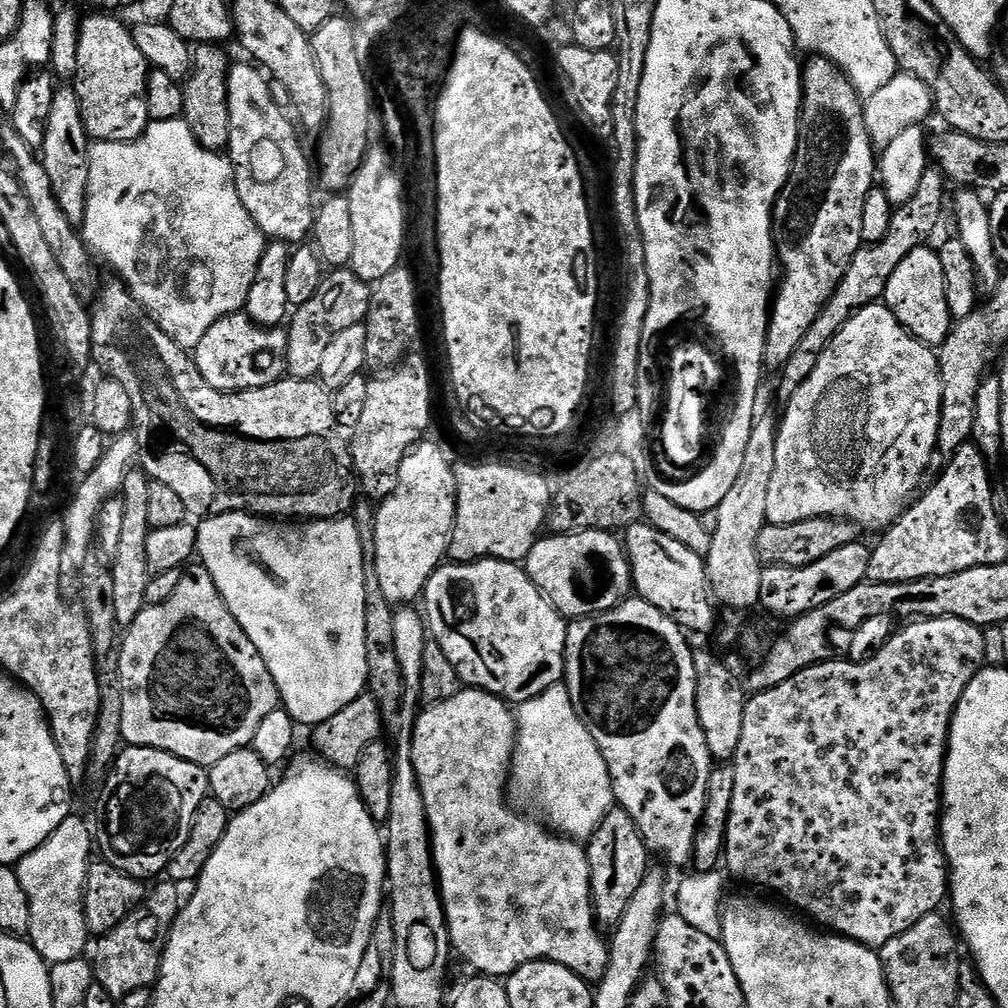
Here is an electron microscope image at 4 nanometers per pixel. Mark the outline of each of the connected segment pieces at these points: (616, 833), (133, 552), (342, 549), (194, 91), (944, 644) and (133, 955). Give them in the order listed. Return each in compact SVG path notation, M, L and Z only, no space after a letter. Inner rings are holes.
M613 806L587 841L586 851L590 866L592 913L596 916L597 925L608 930L615 929L622 922L622 914L626 914L626 906L630 906L630 898L638 894L638 886L642 886L649 874L649 850L634 818L630 818L626 810Z
M130 470L124 479L122 499L126 506L124 511L124 525L120 535L120 541L115 552L110 556L110 567L114 578L114 607L116 627L127 630L142 614L147 605L146 588L152 580L152 575L146 566L146 538L152 531L150 517L147 514L147 499L150 495L150 477L143 470Z
M227 512L217 516L209 516L199 521L196 530L196 550L199 563L214 578L214 586L222 594L230 614L246 630L250 642L262 654L262 662L266 662L266 670L274 678L278 686L278 694L283 708L295 718L297 725L315 726L334 718L338 710L350 706L354 698L365 695L368 687L366 662L366 577L363 569L362 541L359 538L358 526L352 518L337 518L334 520L309 520L307 522L281 522L276 518L254 516L251 512Z
M201 44L192 53L192 70L183 81L184 115L183 120L190 126L194 138L206 150L223 153L230 142L230 106L228 105L228 69L230 59L225 49L218 44Z
M949 616L905 624L908 625L901 632L894 633L869 660L861 664L851 664L848 658L811 664L809 668L794 674L794 678L767 688L765 692L748 696L746 722L742 722L742 738L738 742L734 761L734 802L730 802L722 861L731 879L733 876L736 880L745 880L760 888L769 888L774 895L785 900L785 905L793 904L788 906L797 913L805 912L800 914L809 921L817 920L821 929L873 950L883 948L890 938L898 938L898 934L906 934L914 922L933 915L939 909L936 907L943 900L945 903L949 895L948 860L944 856L942 843L942 785L944 761L948 758L948 732L952 729L952 715L956 713L966 686L970 686L976 673L986 664L985 633L976 624Z
M163 882L145 895L143 904L134 909L114 930L95 941L96 960L91 961L95 983L107 990L117 1001L134 990L151 989L160 979L160 963L168 932L182 907L181 885Z

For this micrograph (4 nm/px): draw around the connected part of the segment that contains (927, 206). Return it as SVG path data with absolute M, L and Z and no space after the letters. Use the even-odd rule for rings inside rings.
M929 166L922 174L922 182L918 182L918 190L914 190L910 202L902 202L893 207L890 228L886 230L886 236L877 244L864 244L856 251L850 266L846 266L846 274L842 274L842 282L838 282L822 314L814 318L814 326L806 330L802 342L798 342L798 347L794 349L794 354L790 354L790 358L786 358L784 367L779 369L780 385L776 388L776 396L780 399L781 405L788 404L794 390L798 390L798 386L802 386L802 382L806 382L806 378L814 374L814 366L818 366L818 358L822 358L830 342L834 342L842 326L846 326L846 322L850 322L854 314L858 314L866 306L877 303L883 297L886 282L890 282L890 274L898 270L898 262L902 262L902 258L906 258L910 250L927 245L931 241L928 239L931 238L932 231L939 226L944 212L946 216L944 184L946 185L944 173L935 166Z

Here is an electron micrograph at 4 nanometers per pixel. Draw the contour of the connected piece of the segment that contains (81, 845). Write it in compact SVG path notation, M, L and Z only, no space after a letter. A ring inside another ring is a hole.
M73 814L38 846L26 858L22 858L20 863L15 865L16 877L22 882L22 890L26 890L28 901L30 902L30 926L27 935L30 937L32 947L38 950L42 959L47 960L49 965L58 962L70 962L79 960L85 955L84 947L90 944L90 933L86 926L84 917L84 883L88 877L88 865L94 856L94 832L79 814Z

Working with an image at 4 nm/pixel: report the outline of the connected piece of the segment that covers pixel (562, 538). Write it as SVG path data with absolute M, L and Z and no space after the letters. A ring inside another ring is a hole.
M591 528L588 532L548 534L537 539L526 561L534 586L552 603L554 610L569 621L618 606L633 591L632 567L621 537Z

